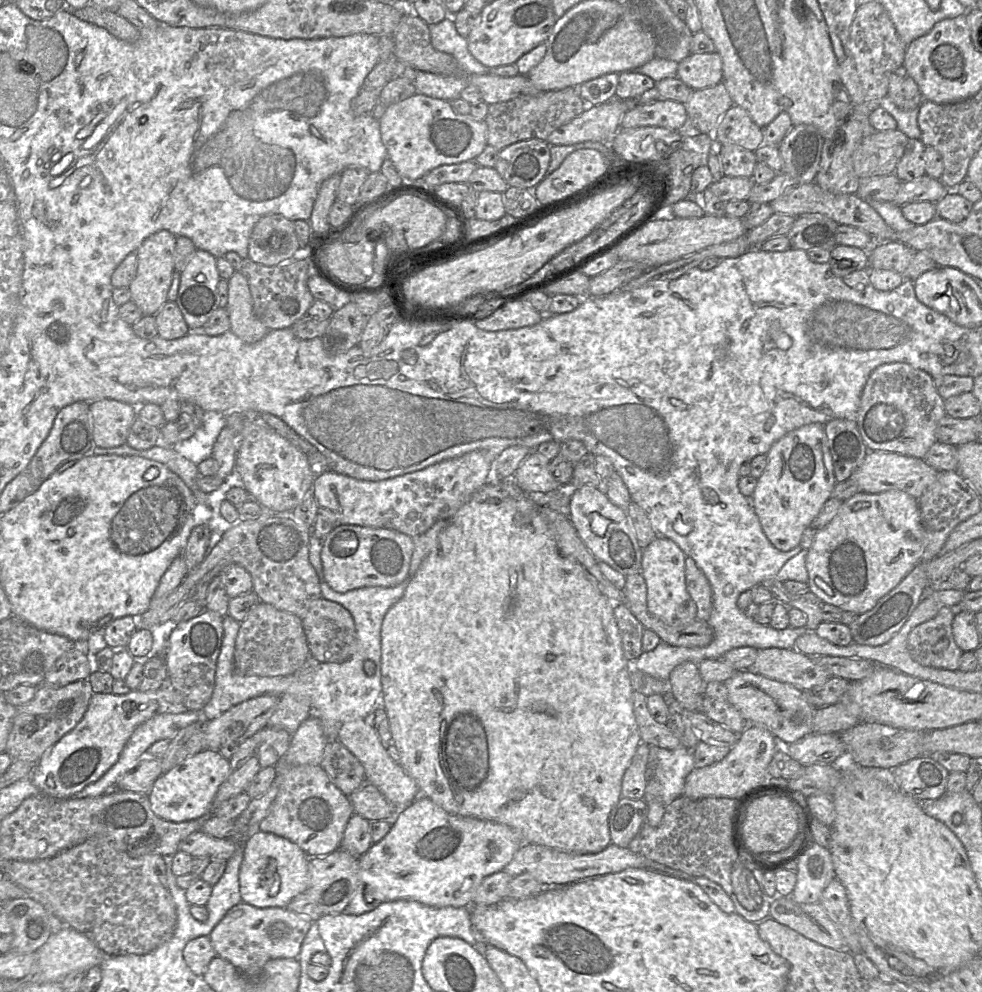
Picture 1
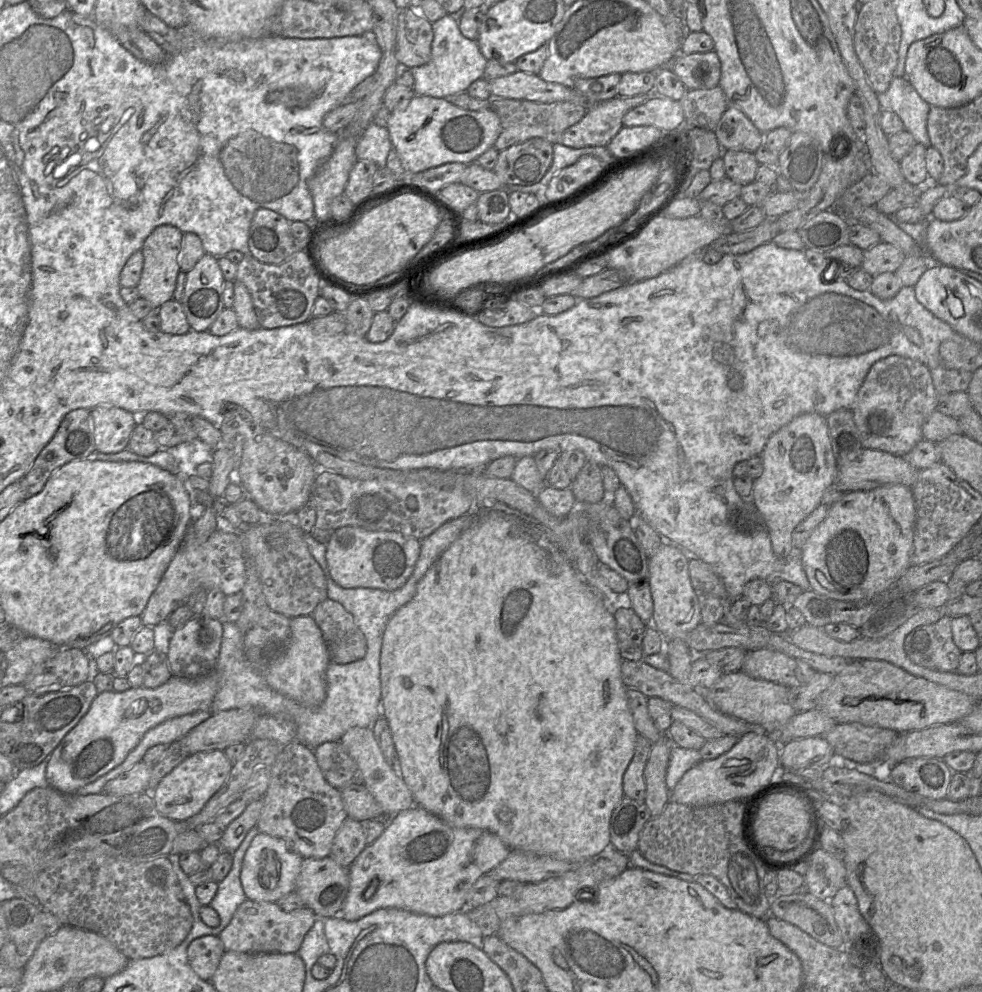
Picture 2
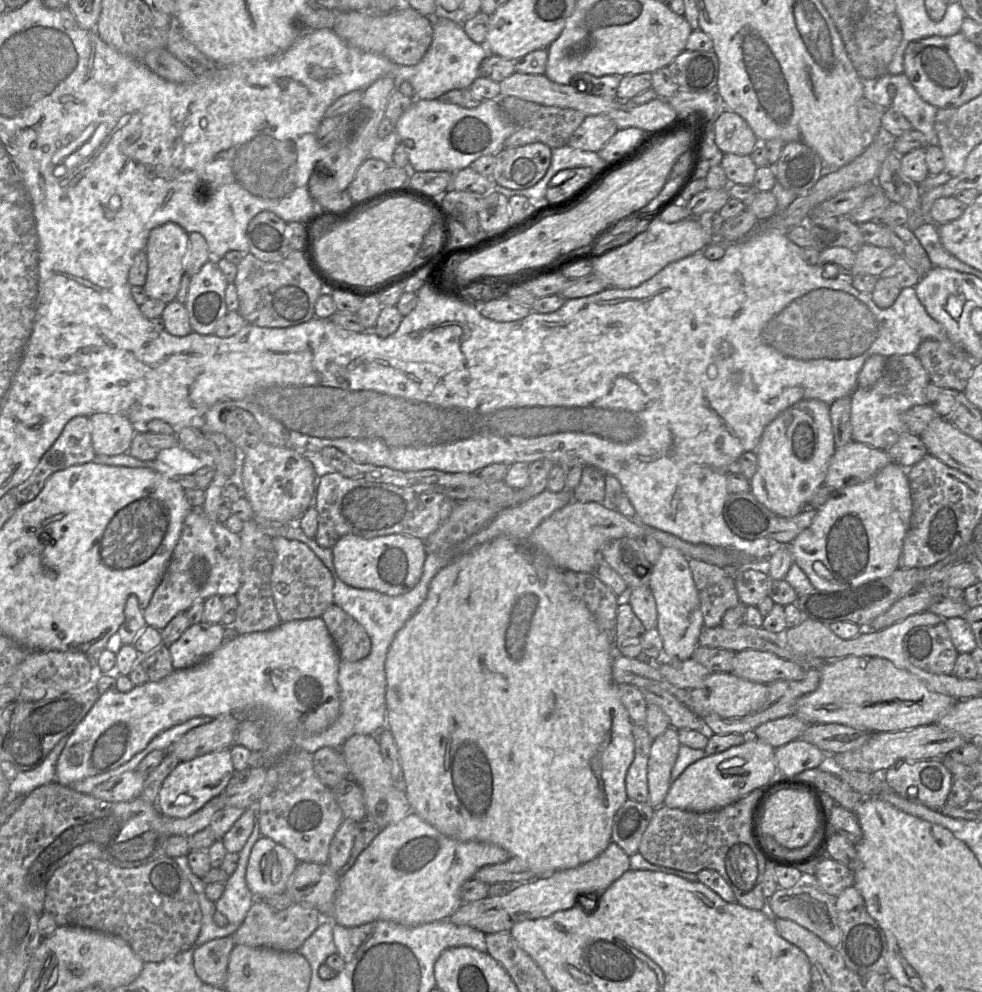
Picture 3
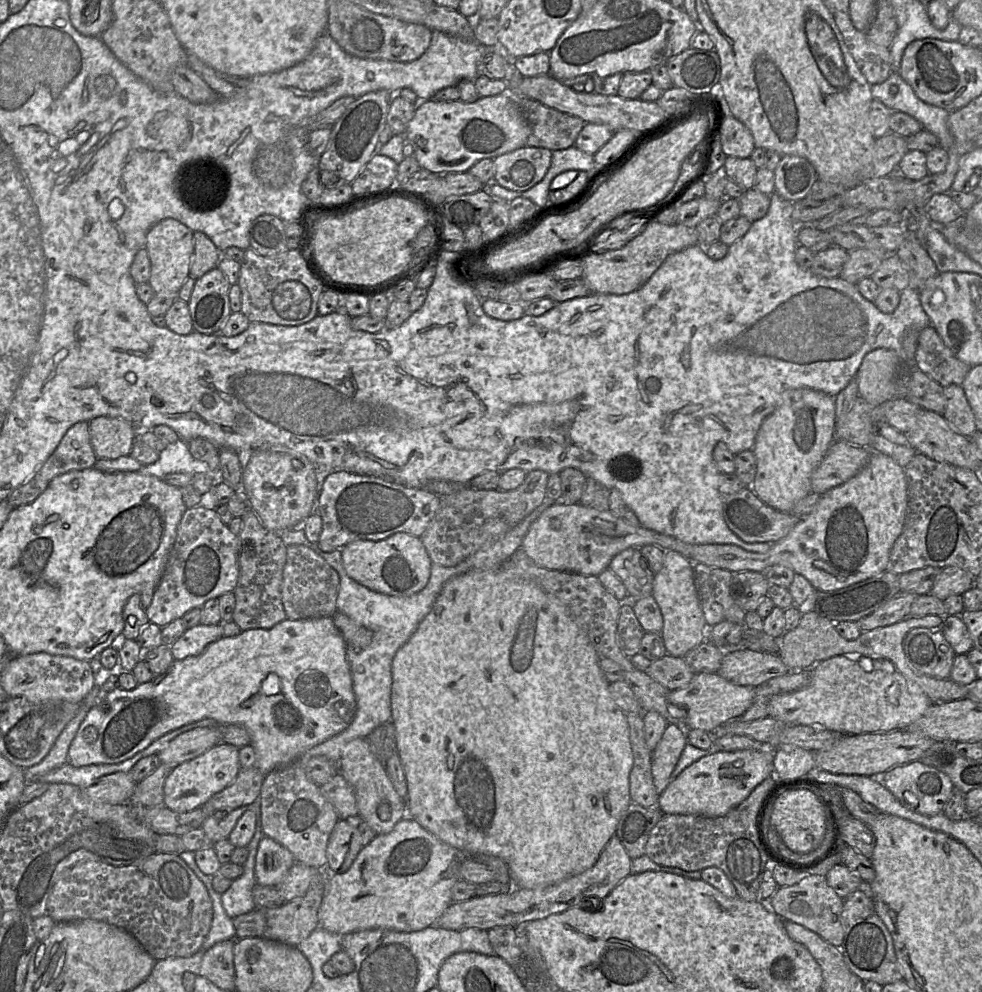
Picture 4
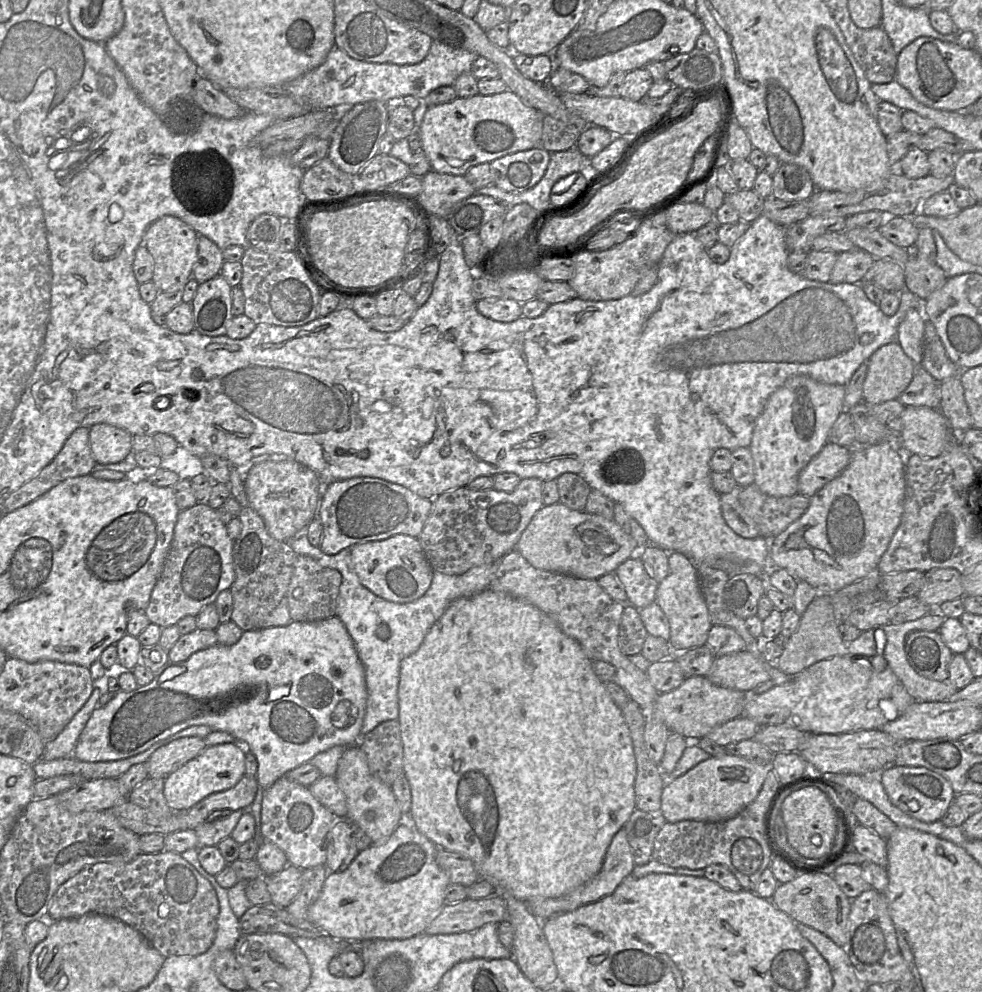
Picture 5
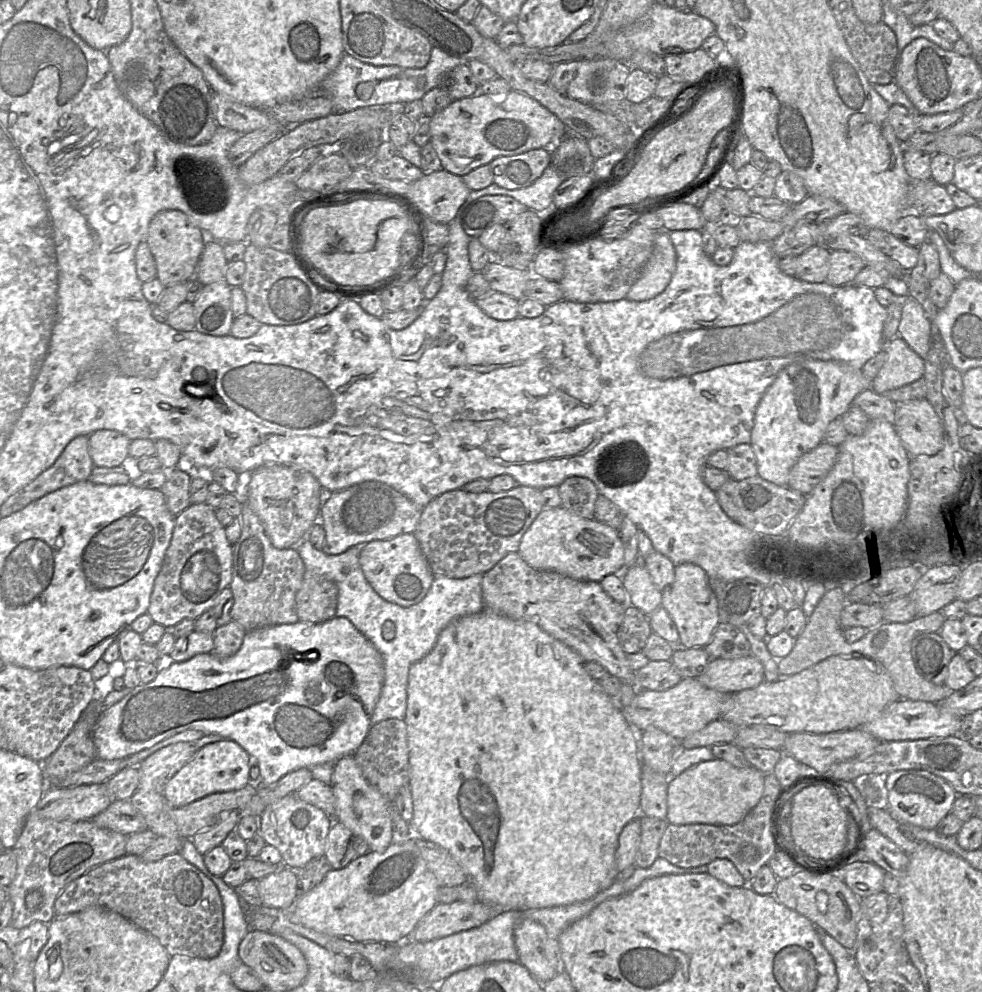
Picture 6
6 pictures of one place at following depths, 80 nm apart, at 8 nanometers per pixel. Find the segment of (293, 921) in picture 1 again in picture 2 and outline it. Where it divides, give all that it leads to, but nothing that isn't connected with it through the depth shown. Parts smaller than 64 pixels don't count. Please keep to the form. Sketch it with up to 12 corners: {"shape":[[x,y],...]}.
{"shape":[[245,900],[218,935],[226,951],[297,953],[318,917]]}

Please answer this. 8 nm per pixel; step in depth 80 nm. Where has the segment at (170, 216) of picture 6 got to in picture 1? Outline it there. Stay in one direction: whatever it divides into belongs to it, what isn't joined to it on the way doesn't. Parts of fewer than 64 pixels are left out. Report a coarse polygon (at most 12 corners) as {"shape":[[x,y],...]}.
{"shape":[[160,230],[136,250],[129,285],[143,316],[168,300],[176,236]]}

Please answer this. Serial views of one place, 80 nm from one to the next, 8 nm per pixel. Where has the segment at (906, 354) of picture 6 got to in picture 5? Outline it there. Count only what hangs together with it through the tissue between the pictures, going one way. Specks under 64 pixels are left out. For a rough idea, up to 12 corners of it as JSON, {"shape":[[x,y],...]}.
{"shape":[[897,341],[867,360],[863,403],[897,399],[916,365]]}

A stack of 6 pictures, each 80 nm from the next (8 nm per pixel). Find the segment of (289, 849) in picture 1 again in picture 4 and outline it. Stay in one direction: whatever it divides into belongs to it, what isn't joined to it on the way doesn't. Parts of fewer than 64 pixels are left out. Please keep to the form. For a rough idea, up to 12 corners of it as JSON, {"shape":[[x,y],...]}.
{"shape":[[267,836],[255,857],[256,883],[276,887],[295,862]]}

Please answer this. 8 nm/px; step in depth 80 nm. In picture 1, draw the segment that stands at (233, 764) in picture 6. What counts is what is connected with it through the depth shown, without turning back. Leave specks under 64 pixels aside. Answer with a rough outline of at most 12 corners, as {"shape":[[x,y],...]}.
{"shape":[[204,749],[159,776],[148,794],[161,819],[212,814],[230,762]]}

